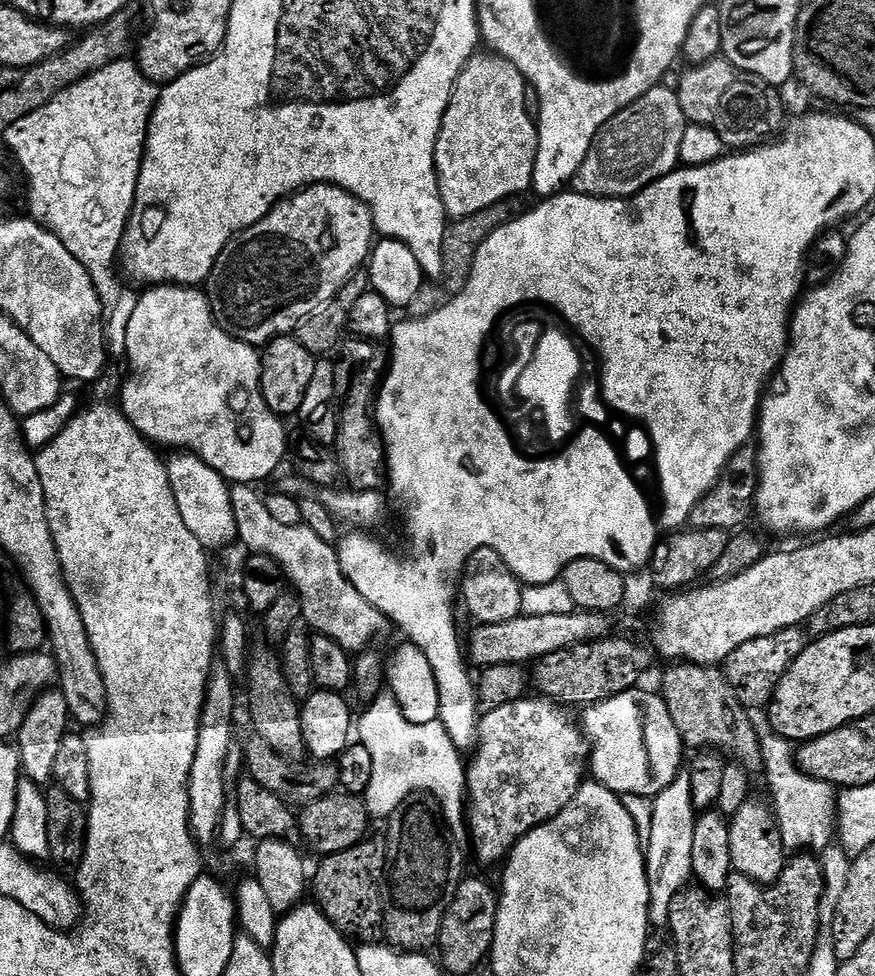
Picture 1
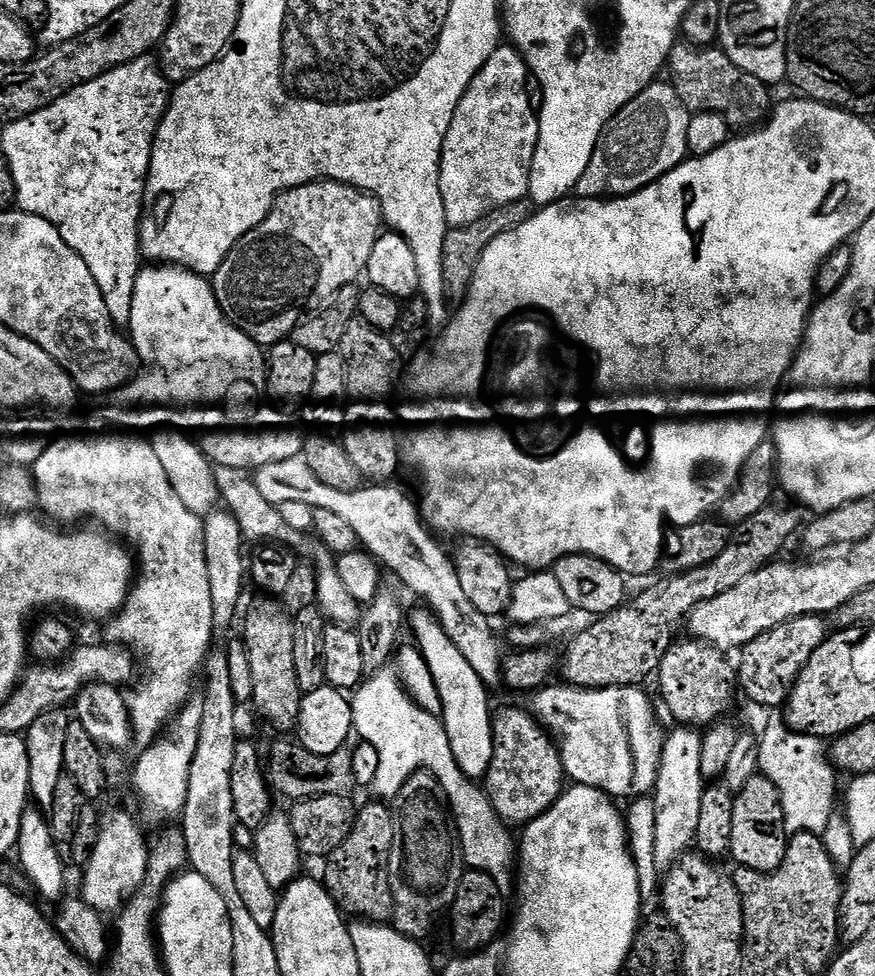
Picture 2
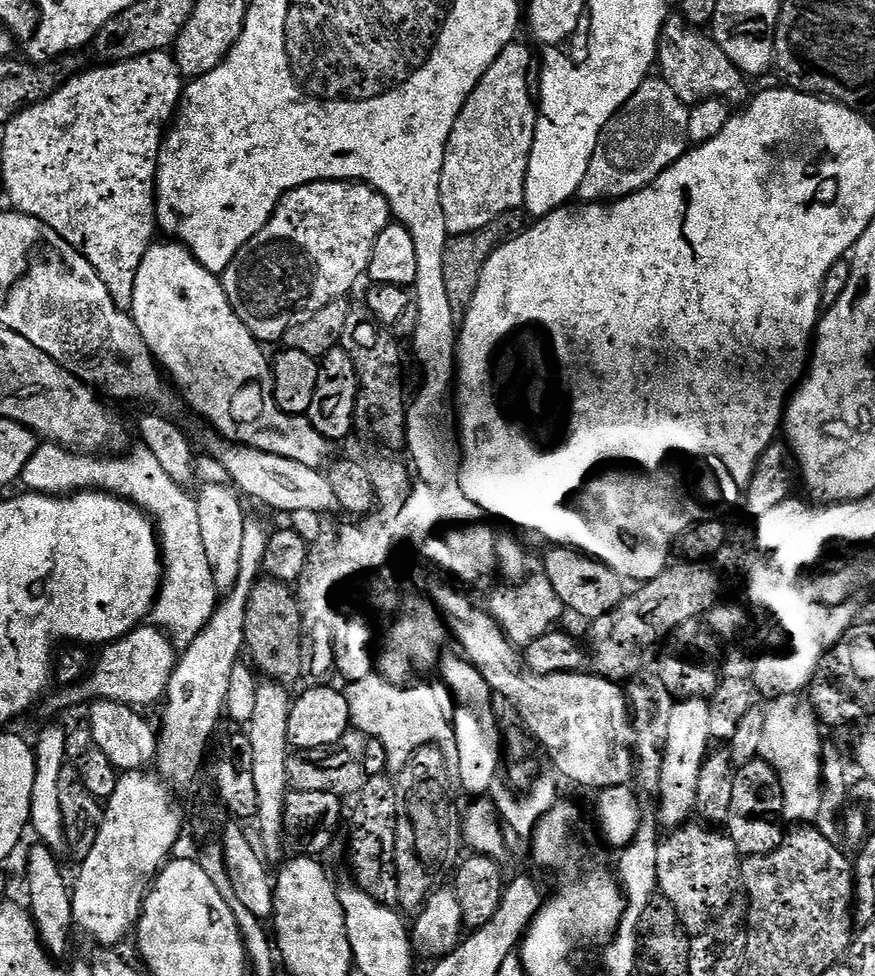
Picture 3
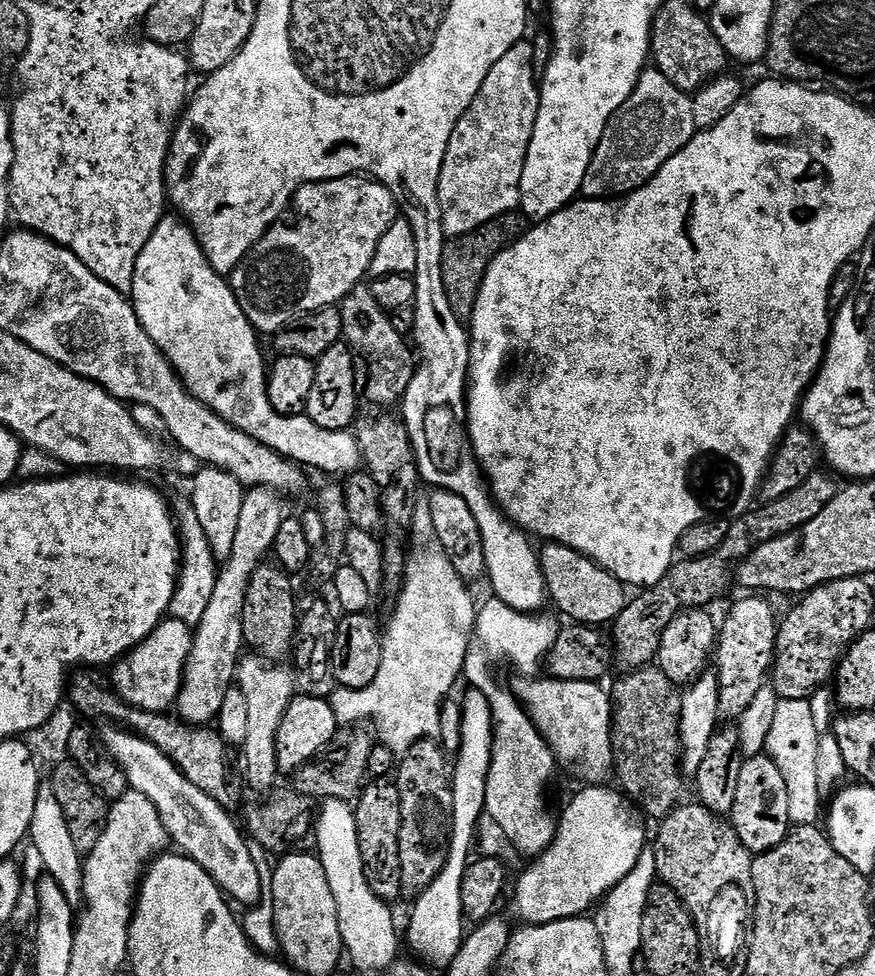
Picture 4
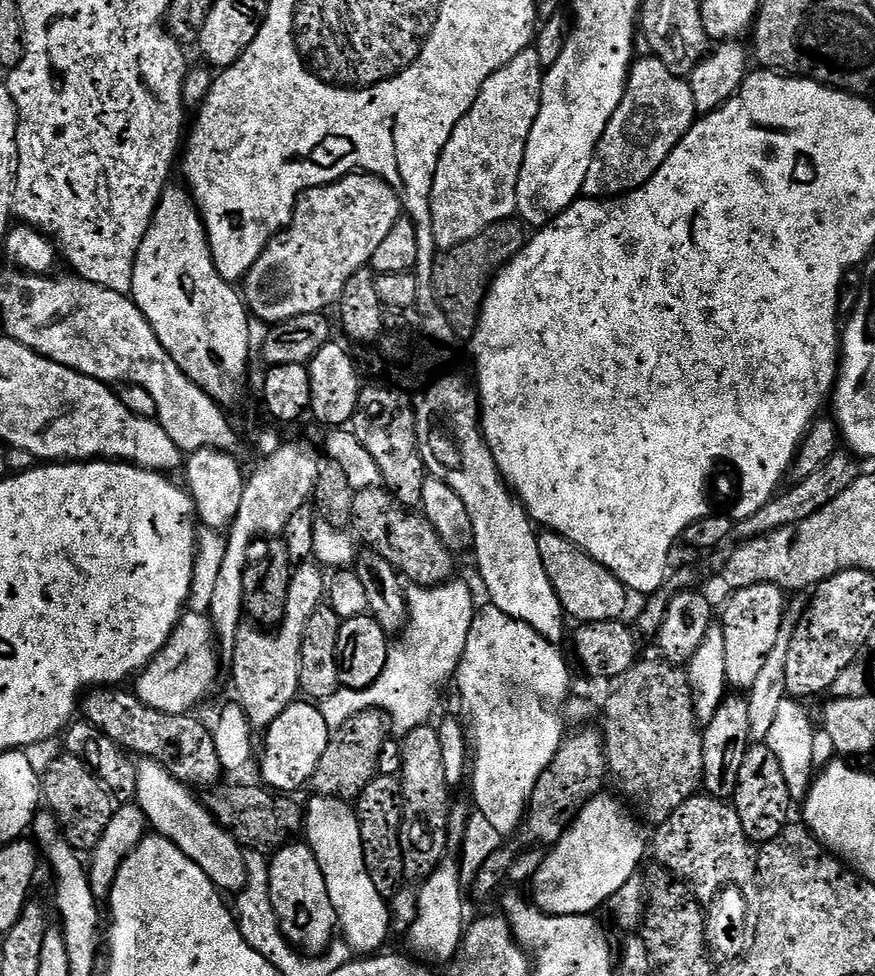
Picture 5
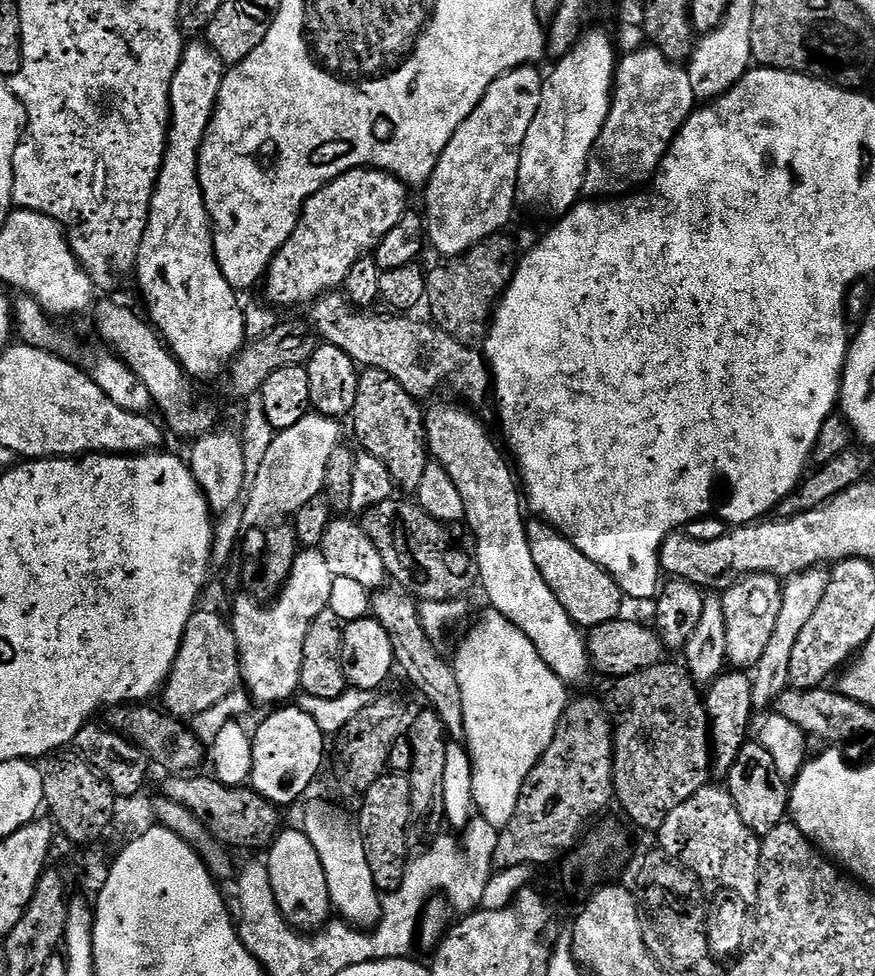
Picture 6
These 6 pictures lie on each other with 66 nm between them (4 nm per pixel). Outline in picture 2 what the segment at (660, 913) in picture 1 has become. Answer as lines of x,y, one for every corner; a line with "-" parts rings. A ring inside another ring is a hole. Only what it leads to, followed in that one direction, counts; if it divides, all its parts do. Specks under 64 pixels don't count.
676,726
673,729
673,732
667,733
664,742
660,773
650,800
656,811
654,858
660,870
671,868
693,847
698,817
702,814
702,794
706,787
702,774
703,735
692,726

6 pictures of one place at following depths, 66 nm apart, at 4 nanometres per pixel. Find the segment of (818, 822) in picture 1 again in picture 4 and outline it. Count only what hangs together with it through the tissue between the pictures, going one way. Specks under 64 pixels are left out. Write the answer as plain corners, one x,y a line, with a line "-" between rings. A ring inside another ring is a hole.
809,699
781,700
777,713
774,714
773,725
767,734
765,753
771,757
788,789
789,816
797,824
809,824
818,820
822,814
822,799
818,792
816,759
820,728
816,724
814,712
-
821,805
821,808
820,808

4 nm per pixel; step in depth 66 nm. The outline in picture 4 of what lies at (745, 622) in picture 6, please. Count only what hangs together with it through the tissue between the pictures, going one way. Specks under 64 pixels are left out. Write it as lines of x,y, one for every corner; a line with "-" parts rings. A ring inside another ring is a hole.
744,594
744,597
728,612
718,628
718,643
714,649
714,675
718,686
718,702
720,703
719,719
724,722
739,721
740,715
750,706
758,690
766,686
766,679
772,670
772,661
776,654
776,633
778,631
778,615
772,604
760,594

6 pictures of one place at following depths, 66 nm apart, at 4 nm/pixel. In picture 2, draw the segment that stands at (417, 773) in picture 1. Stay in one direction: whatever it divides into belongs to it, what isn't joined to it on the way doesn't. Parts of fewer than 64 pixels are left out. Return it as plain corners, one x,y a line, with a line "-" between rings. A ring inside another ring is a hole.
393,667
383,668
365,679
360,688
352,696
352,722
355,733
361,741
374,746
378,753
378,778
374,778
371,791
377,792
380,798
395,798
402,790
402,786
416,772
432,771
442,779
442,788
446,792
448,804
451,806
452,817
459,834
460,850
463,854
465,867
475,872
484,872
494,879
503,897
515,893
517,885
516,869
518,866
518,844
512,838
511,829
504,823
493,808
487,791
480,787
469,776
456,774
453,780
448,778
448,764
450,768
450,753
448,751
448,736
444,733
443,721
436,715
422,710
409,696
404,688
399,673

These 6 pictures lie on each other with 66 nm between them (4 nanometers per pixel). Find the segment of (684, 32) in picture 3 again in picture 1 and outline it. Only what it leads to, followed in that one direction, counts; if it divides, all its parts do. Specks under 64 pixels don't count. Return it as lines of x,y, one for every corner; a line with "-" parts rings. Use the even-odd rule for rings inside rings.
727,58
707,60
704,64
694,64
685,67
685,69
680,72
680,85
674,90
678,102
682,106
684,119
688,124
701,124
713,128
722,138
725,149
747,150
755,148
765,143
766,138
779,133
785,127
784,104
780,101
781,89
777,85
767,84
762,78
734,66

